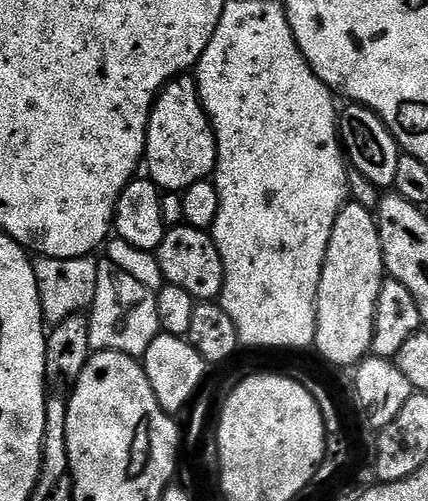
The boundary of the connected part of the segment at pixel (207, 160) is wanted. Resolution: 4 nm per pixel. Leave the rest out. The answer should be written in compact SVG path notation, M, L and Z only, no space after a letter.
M191 74L171 79L161 89L148 122L144 159L147 178L164 193L182 193L190 185L208 179L215 172L216 134L212 131L212 121L204 111L196 80Z

